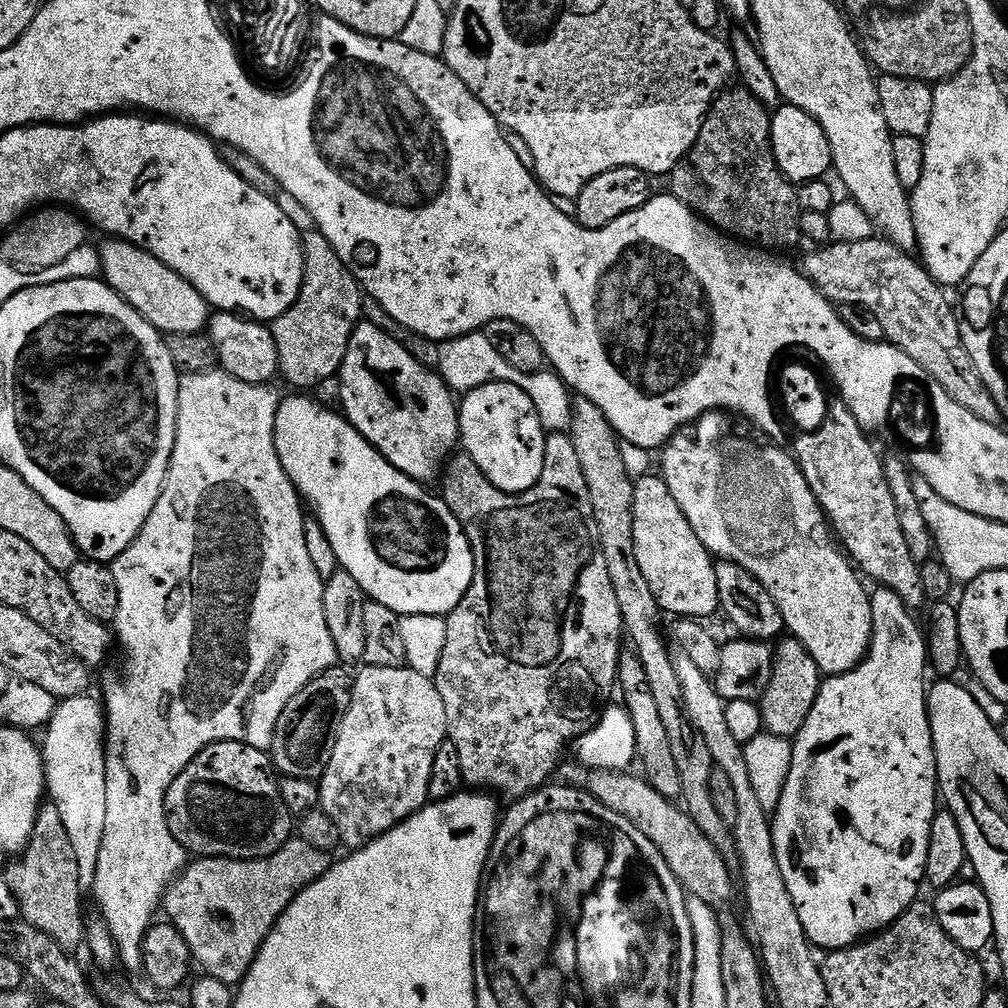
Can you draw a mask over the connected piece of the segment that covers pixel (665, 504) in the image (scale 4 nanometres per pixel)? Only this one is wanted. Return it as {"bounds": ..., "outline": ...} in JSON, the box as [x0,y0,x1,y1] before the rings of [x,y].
{"bounds":[634,474,718,621],"outline":[[[656,474],[639,477],[634,490],[634,554],[638,570],[650,586],[661,613],[672,618],[703,621],[704,616],[717,615],[718,578],[712,553],[698,542],[698,534],[690,530],[686,514],[678,510],[670,486]]]}

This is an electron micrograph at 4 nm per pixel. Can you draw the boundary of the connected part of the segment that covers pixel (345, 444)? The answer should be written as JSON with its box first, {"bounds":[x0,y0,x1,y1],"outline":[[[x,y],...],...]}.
{"bounds":[274,395,474,617],"outline":[[[292,395],[296,396],[290,397],[289,400],[288,397],[281,399],[280,409],[276,415],[274,442],[278,450],[278,458],[282,462],[282,470],[286,470],[290,482],[296,487],[296,491],[299,492],[301,501],[307,505],[311,515],[322,526],[322,530],[326,532],[326,538],[330,540],[330,546],[334,546],[337,565],[339,565],[343,571],[348,572],[350,578],[354,578],[354,582],[358,582],[358,586],[362,586],[365,597],[367,597],[369,601],[394,610],[399,617],[413,616],[414,614],[430,614],[431,616],[447,617],[448,613],[456,609],[458,602],[462,602],[462,598],[474,578],[474,554],[470,550],[470,542],[466,538],[462,526],[458,520],[454,518],[454,514],[450,514],[450,510],[444,504],[443,499],[435,498],[436,500],[431,500],[431,498],[424,493],[425,485],[421,483],[421,481],[412,480],[406,474],[398,471],[354,425],[348,423],[347,419],[345,419],[339,411],[336,411],[336,413],[331,412],[328,408],[323,408],[318,401],[311,400],[311,398],[308,397],[311,395]]]}

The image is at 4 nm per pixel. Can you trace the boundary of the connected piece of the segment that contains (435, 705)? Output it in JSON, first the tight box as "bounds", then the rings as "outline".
{"bounds":[318,666,448,850],"outline":[[[364,666],[352,680],[352,697],[350,698],[350,710],[346,710],[346,718],[342,718],[342,726],[338,730],[338,738],[334,742],[334,754],[330,758],[330,766],[326,766],[323,776],[318,783],[320,785],[319,811],[325,812],[338,826],[340,843],[348,850],[364,848],[371,840],[377,840],[390,829],[398,827],[403,820],[409,820],[415,812],[420,812],[429,803],[428,791],[430,790],[430,770],[434,766],[434,754],[440,749],[440,743],[448,735],[446,726],[446,706],[442,706],[442,694],[438,694],[435,679],[431,676],[418,674],[418,670],[409,668],[395,668],[394,666]]]}

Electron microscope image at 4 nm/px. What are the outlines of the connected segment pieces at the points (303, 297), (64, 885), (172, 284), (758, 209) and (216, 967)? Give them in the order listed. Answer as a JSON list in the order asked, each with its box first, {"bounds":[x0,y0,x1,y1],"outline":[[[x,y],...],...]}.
[{"bounds":[271,230,365,390],"outline":[[[309,230],[303,233],[304,284],[298,298],[286,314],[271,321],[274,346],[280,363],[279,375],[296,390],[312,390],[339,373],[346,358],[346,346],[354,330],[361,324],[365,297],[354,274],[334,254],[334,246],[326,242],[321,232]]]},{"bounds":[2,804,86,953],"outline":[[[41,804],[30,842],[5,868],[8,869],[3,869],[2,874],[18,902],[23,923],[50,936],[66,952],[77,953],[86,938],[86,890],[80,885],[78,857],[74,855],[74,845],[66,834],[66,826],[62,826],[56,804]]]},{"bounds":[98,238,210,336],"outline":[[[115,238],[105,241],[98,248],[104,283],[110,285],[131,308],[138,310],[138,314],[142,314],[142,318],[146,318],[150,326],[168,336],[201,335],[207,329],[210,306],[202,298],[202,294],[198,294],[198,290],[194,290],[194,286],[186,282],[186,278],[130,242]]]},{"bounds":[670,86,801,254],"outline":[[[743,86],[729,87],[713,100],[694,146],[676,163],[670,173],[671,180],[671,195],[677,196],[701,220],[707,220],[713,228],[739,243],[773,254],[784,254],[787,248],[801,243],[801,211],[796,201],[796,188],[781,174],[772,153],[771,115]]]},{"bounds":[162,838,333,986],"outline":[[[299,838],[288,839],[266,860],[231,860],[221,856],[206,856],[189,863],[168,887],[162,901],[162,912],[168,915],[165,916],[167,923],[173,924],[178,934],[186,938],[186,946],[190,946],[193,961],[203,975],[238,986],[246,978],[262,942],[266,942],[278,918],[282,918],[294,898],[298,898],[306,886],[318,882],[318,878],[322,878],[322,874],[326,874],[333,863],[329,853],[317,850]]]}]

